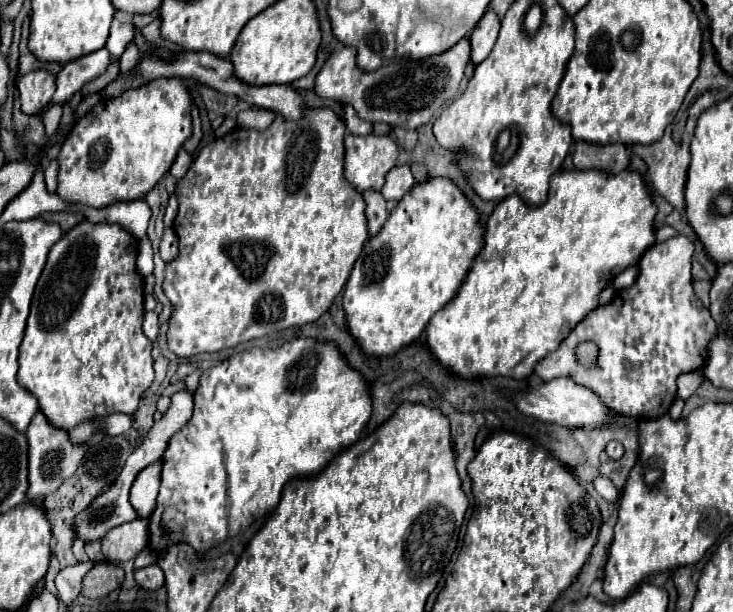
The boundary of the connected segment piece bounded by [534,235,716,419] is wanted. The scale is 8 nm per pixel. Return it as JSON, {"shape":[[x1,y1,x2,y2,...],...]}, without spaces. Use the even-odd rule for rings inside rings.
{"shape":[[676,235,664,243,654,243,638,261,638,277,632,287,618,291,610,305,598,307,596,313,590,313,580,321,570,335,560,343,558,351,548,353,534,369,542,381,556,377,570,377,592,391,598,391,598,397,616,413,634,417,634,419,654,419,668,413,672,401,676,399,676,379,682,373,692,373,704,369,708,363,708,345,716,335,716,323,710,317,710,311,702,307,692,289,690,275,690,257,694,245,688,237],[582,341,594,341,600,347,598,369,584,369,574,359,574,347]]}

